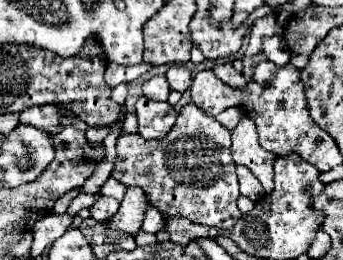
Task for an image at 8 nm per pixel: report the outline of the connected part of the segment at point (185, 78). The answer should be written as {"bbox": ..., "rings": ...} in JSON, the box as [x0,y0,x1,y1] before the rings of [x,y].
{"bbox":[166,65,192,93],"rings":[[[170,65],[168,73],[166,73],[166,79],[170,83],[170,89],[184,93],[192,83],[192,73],[184,65]]]}

